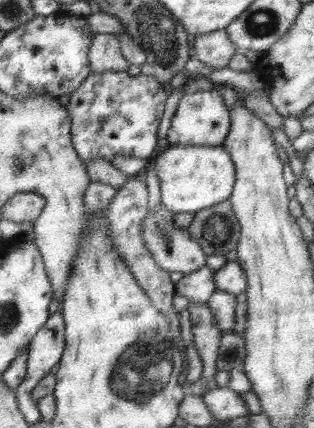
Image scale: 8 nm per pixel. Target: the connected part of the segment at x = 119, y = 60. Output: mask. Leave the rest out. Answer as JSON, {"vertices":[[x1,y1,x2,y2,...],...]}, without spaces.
{"vertices":[[98,34,89,50,92,72,126,71,131,65,121,51,121,44,112,34]]}

